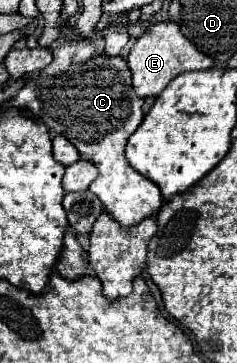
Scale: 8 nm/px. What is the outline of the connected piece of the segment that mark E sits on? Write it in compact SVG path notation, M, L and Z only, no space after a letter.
M171 21L149 25L147 31L131 47L127 63L129 63L129 71L133 79L133 91L141 99L159 97L159 93L169 85L169 81L173 81L181 73L203 71L213 67L213 59L197 51L195 45L189 39L185 39L185 35L179 31L177 23L171 23Z

